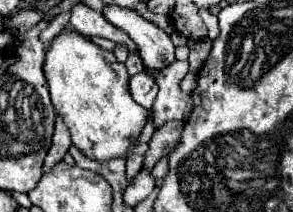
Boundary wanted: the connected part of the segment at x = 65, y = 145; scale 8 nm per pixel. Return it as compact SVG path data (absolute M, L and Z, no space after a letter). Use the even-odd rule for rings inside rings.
M57 115L57 119L55 119L55 133L53 133L53 145L51 145L49 153L47 153L43 171L49 171L53 165L63 161L63 157L69 151L71 145L73 143L69 141L69 129L65 129L65 123L61 123L61 115Z

